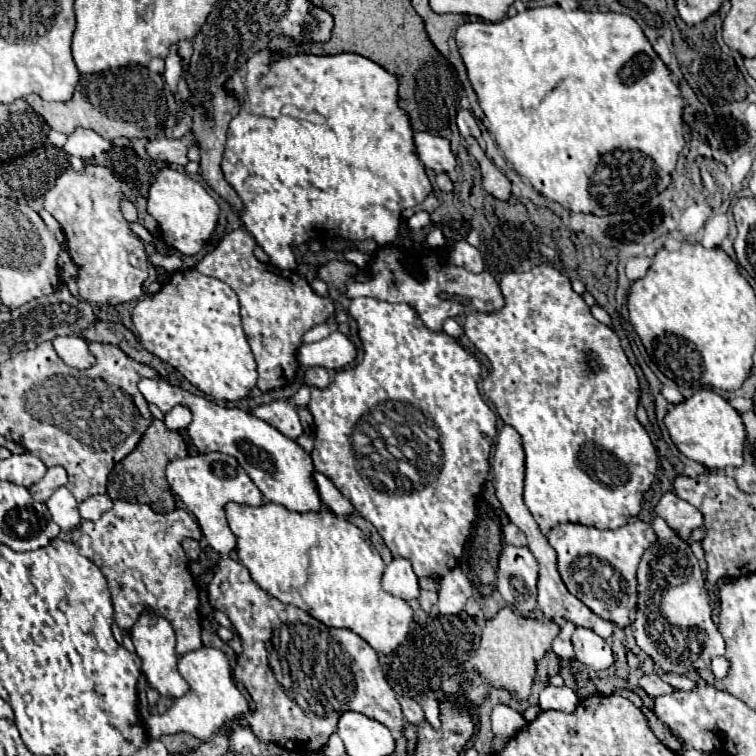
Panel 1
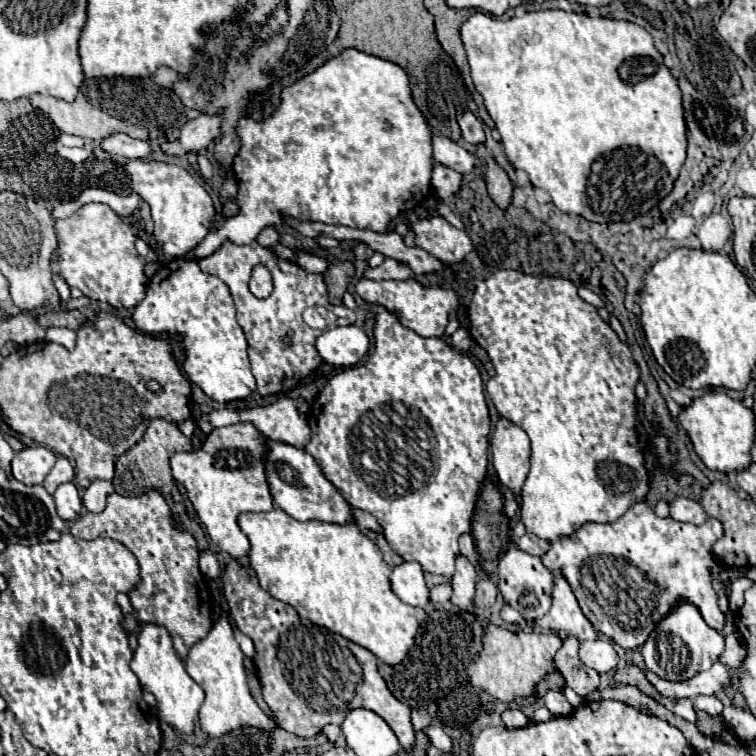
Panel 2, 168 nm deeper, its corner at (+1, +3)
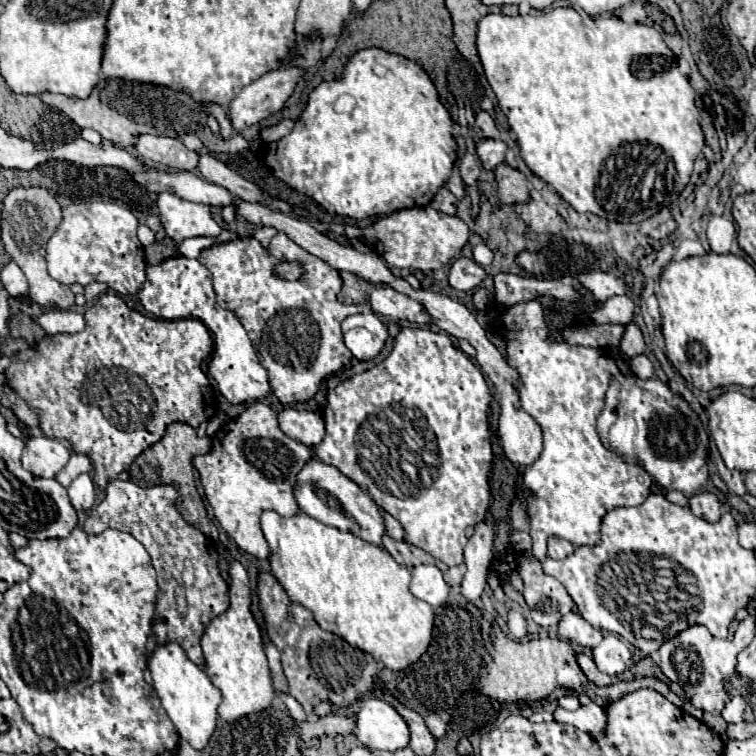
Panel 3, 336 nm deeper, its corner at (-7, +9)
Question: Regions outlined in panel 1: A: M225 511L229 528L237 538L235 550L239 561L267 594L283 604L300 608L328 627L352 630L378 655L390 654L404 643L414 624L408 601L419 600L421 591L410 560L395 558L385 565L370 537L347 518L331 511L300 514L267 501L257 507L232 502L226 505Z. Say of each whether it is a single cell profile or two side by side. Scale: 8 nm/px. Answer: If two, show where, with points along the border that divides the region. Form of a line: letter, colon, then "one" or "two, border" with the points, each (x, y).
A: two, border (385, 565), (380, 585), (386, 591), (401, 597), (407, 603)

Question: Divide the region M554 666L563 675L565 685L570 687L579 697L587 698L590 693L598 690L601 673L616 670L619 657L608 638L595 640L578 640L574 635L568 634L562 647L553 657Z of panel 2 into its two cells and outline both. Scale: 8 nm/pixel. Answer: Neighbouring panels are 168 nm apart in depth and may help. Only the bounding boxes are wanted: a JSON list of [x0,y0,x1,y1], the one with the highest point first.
[[553,634,600,698],[578,638,619,674]]

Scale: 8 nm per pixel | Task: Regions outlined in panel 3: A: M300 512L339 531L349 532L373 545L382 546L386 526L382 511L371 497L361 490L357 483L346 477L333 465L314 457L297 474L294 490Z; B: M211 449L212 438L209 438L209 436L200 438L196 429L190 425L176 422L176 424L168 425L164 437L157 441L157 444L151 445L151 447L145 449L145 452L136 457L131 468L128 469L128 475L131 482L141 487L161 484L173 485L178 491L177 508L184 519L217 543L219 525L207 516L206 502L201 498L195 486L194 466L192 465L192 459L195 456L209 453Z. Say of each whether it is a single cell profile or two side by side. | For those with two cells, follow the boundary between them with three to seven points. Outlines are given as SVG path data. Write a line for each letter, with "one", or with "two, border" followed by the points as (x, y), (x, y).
A: one
B: one

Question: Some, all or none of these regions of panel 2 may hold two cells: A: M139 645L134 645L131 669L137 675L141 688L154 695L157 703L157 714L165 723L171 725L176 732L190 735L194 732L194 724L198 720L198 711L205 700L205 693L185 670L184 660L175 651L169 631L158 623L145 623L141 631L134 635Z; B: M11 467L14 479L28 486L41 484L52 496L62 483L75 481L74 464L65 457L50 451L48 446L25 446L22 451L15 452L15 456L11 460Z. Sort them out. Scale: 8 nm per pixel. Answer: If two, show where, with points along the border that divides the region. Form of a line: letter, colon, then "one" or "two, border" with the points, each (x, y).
A: one
B: two, border (58, 456), (49, 470), (41, 483)

